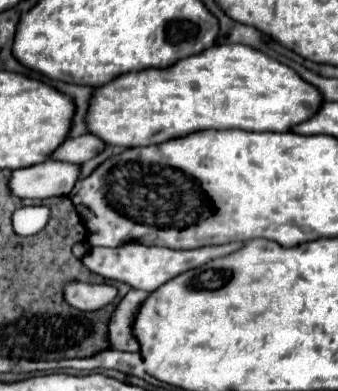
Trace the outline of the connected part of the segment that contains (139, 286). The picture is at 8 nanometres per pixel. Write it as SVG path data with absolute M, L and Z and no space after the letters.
M128 242L128 244L116 246L116 248L88 248L80 260L90 272L96 272L108 280L124 282L136 290L154 292L156 288L160 288L164 282L172 280L174 276L178 276L190 268L196 268L200 264L206 264L212 258L226 256L238 248L242 248L242 244L232 244L232 242L220 244L220 246L202 246L202 248L194 248L194 250L172 250L172 248L158 248L158 246L144 246L138 242Z

